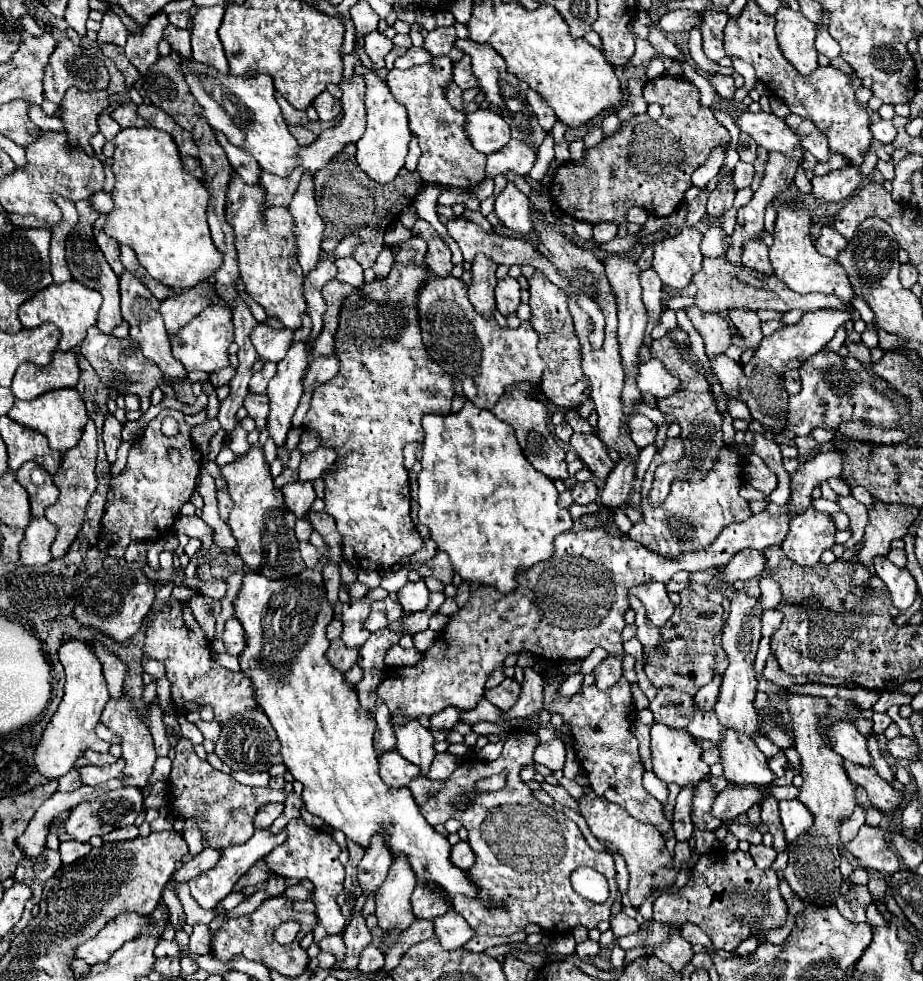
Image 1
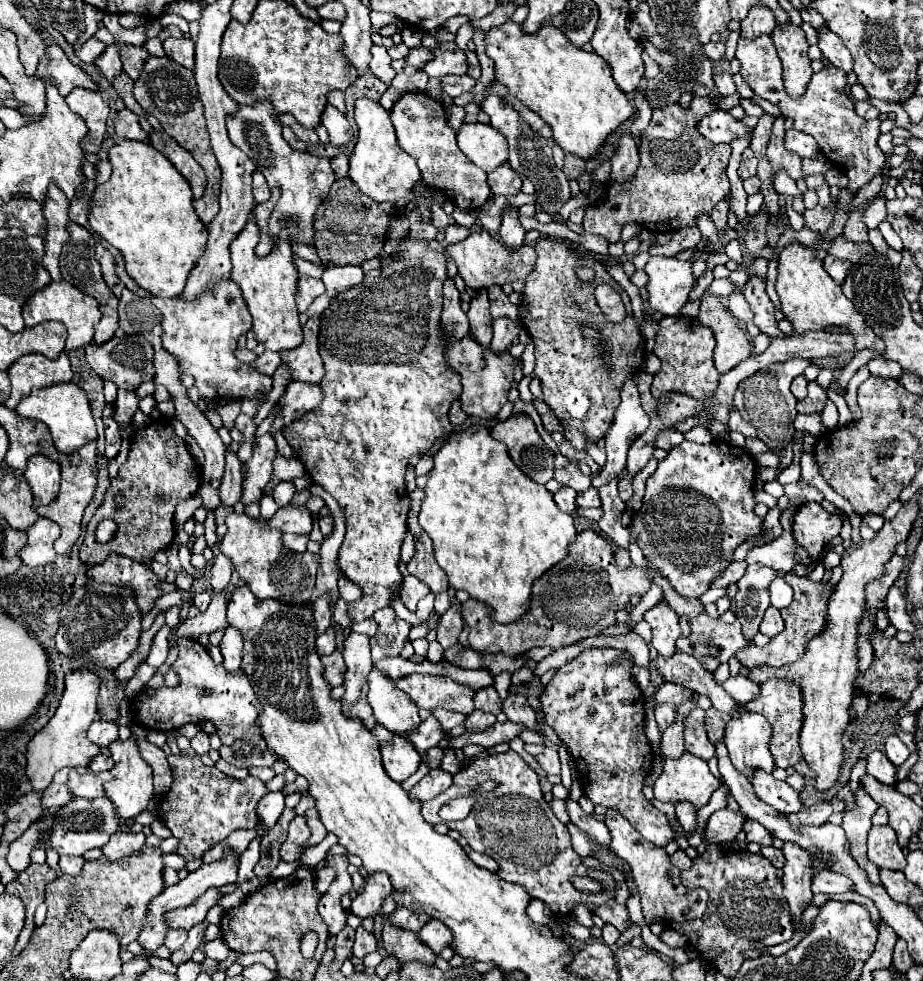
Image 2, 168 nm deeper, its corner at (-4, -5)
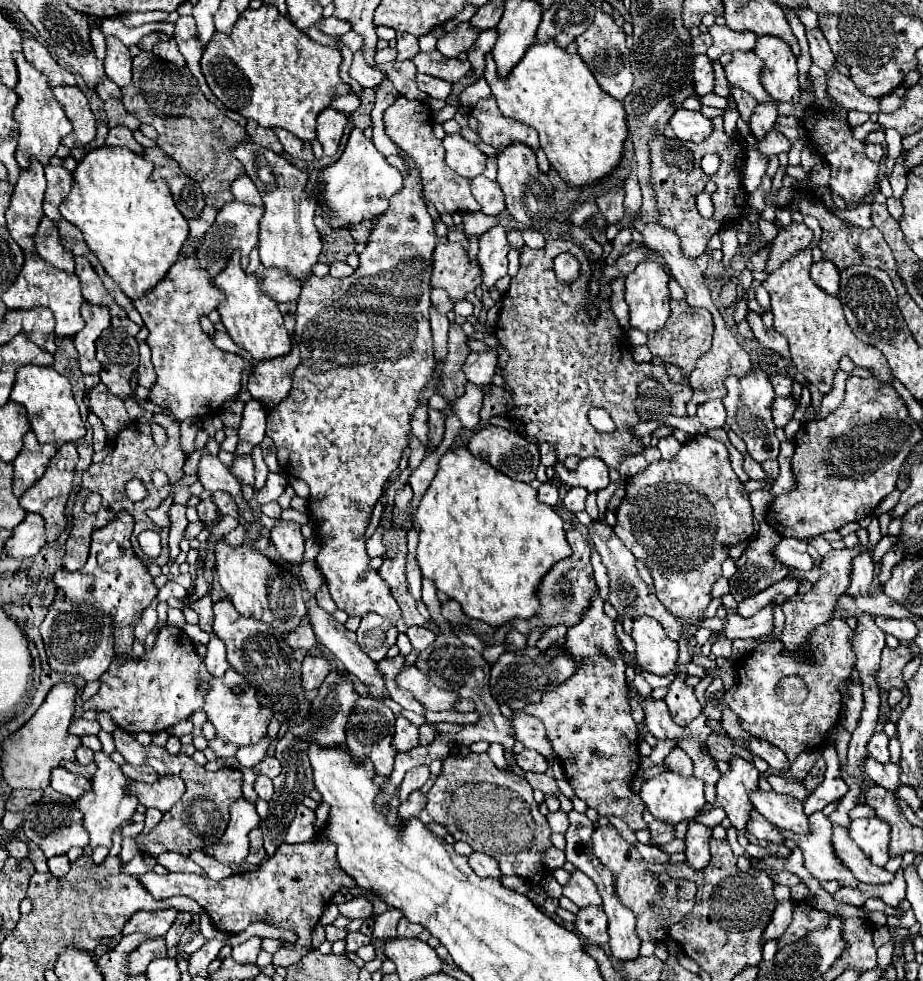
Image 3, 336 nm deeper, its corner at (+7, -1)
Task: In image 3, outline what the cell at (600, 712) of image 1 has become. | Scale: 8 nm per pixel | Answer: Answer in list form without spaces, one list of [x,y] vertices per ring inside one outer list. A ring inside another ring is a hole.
[[[596,593],[590,607],[582,613],[580,623],[566,633],[566,649],[580,663],[578,671],[558,689],[546,693],[540,703],[528,703],[526,713],[540,719],[546,727],[548,741],[564,765],[564,775],[576,797],[596,809],[602,817],[618,817],[632,831],[646,829],[642,819],[642,799],[632,793],[630,783],[640,763],[638,729],[626,699],[626,663],[618,651],[618,637],[612,619],[602,611],[602,597]],[[594,647],[606,651],[606,659],[594,655]]]

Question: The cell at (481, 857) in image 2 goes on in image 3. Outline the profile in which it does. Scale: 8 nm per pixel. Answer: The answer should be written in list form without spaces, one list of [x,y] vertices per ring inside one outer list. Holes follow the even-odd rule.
[[[472,853],[470,855],[470,867],[480,875],[480,877],[494,877],[494,879],[500,879],[502,873],[500,873],[500,867],[498,867],[498,861],[490,855],[484,855],[484,853]]]

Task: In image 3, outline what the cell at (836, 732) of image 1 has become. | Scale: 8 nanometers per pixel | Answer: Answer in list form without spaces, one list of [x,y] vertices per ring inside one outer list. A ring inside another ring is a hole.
[[[866,759],[866,773],[874,779],[876,785],[886,787],[888,791],[896,791],[900,787],[900,767],[894,763],[874,763],[874,759]]]

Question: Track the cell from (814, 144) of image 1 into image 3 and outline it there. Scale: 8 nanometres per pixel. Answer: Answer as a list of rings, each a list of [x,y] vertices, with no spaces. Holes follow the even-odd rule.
[[[770,131],[764,139],[758,139],[758,151],[772,157],[782,151],[790,151],[790,141],[780,131]]]

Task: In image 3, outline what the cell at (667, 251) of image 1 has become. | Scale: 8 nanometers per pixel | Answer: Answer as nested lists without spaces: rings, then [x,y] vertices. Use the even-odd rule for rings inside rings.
[[[642,261],[632,273],[626,275],[624,299],[630,307],[630,327],[634,327],[642,333],[652,333],[652,331],[658,331],[664,327],[664,323],[670,315],[668,279],[670,279],[670,275],[662,269],[662,265],[658,265],[654,261]]]

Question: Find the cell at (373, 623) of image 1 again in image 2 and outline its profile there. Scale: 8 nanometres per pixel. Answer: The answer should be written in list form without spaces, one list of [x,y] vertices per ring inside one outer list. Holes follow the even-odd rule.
[[[365,619],[365,621],[361,621],[361,623],[353,623],[353,627],[351,627],[355,633],[365,633],[365,635],[375,635],[377,633],[377,623],[373,621],[373,619]]]

